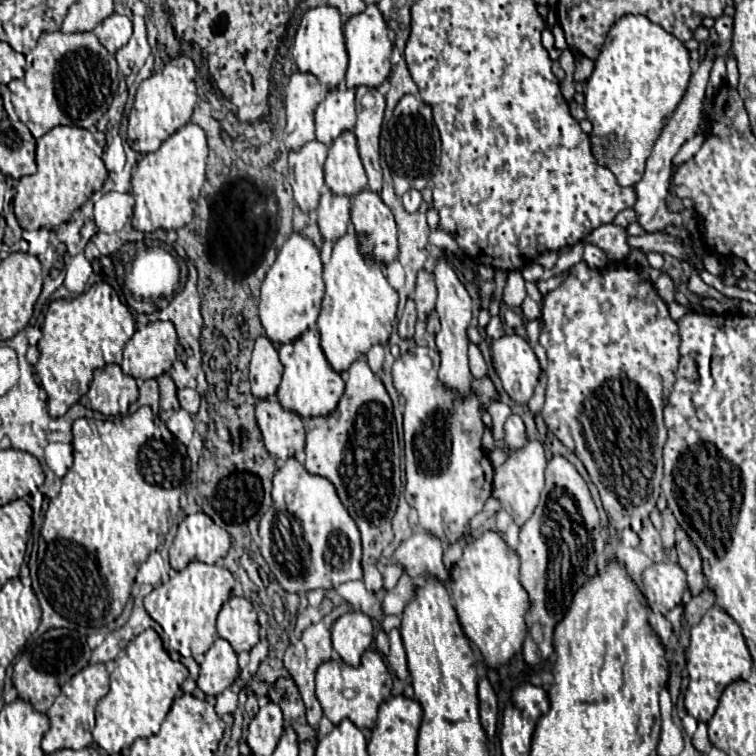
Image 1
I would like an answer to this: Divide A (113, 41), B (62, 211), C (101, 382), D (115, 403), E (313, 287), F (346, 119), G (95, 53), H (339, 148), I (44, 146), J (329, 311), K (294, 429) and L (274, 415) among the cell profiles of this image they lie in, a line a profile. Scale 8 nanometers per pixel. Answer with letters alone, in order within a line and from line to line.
A
B I
C D
E
F
G
H
J
K L

